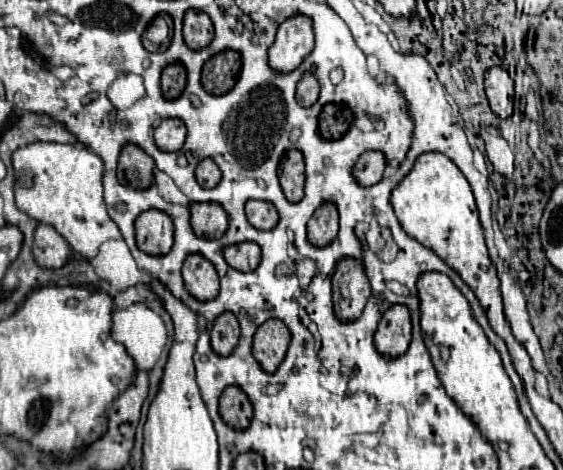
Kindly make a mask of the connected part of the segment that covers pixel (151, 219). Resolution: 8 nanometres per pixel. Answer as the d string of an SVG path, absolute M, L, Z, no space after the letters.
M157 209L141 213L135 221L135 241L147 255L167 255L173 245L171 219Z

